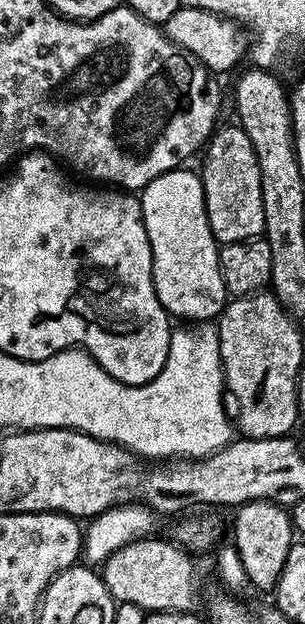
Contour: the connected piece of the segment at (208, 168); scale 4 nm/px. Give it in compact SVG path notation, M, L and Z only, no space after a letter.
M221 124L203 150L204 206L210 219L210 231L220 245L263 238L262 183L256 152L246 131L239 124Z

